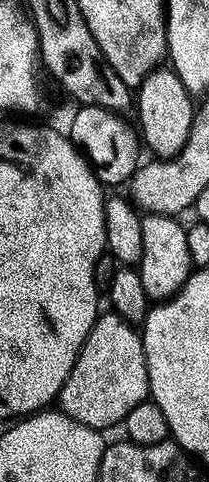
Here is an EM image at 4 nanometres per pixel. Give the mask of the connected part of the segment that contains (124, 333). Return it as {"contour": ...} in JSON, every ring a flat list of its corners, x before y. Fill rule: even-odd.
{"contour":[[114,313,100,314,95,320,95,326,87,334,87,340,79,350,77,361,73,365,71,375,65,381,65,385,59,390,57,400,58,410,70,419,77,420,81,425,104,429,122,424,123,419,139,403,148,398,147,390,147,358,143,352,142,334,132,324,126,323,121,316]]}

